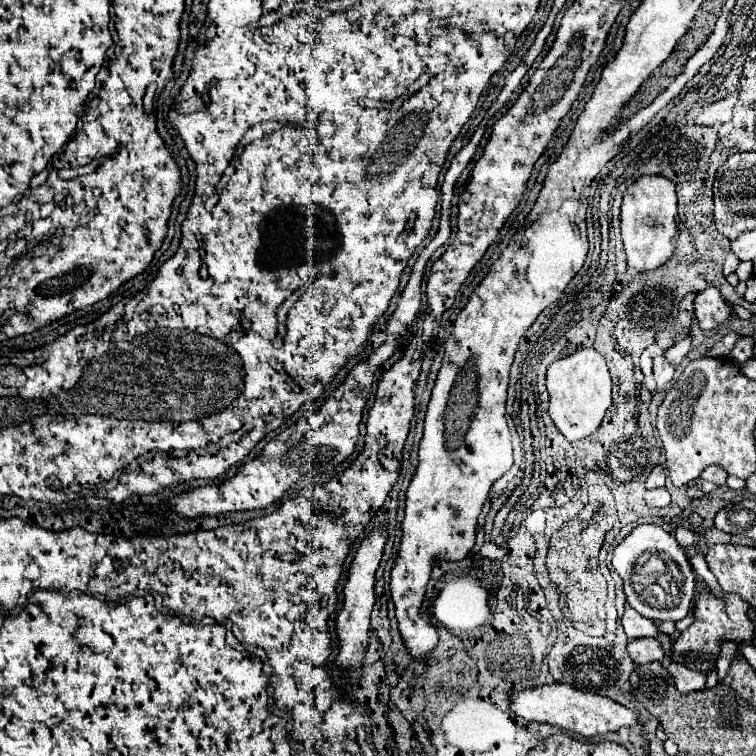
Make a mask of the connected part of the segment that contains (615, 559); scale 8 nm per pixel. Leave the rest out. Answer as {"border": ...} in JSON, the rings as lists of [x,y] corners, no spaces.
{"border":[[[638,525],[612,555],[612,567],[624,581],[624,595],[630,607],[652,621],[680,621],[692,609],[694,573],[684,549],[658,525]]]}

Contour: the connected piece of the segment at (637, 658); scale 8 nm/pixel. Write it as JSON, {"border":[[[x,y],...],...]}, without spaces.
{"border":[[[652,637],[628,641],[628,653],[636,665],[646,665],[646,663],[664,659],[664,651],[662,651],[660,643]]]}

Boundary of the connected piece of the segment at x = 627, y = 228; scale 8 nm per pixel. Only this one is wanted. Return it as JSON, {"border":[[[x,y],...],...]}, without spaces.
{"border":[[[644,175],[624,191],[622,201],[622,239],[628,265],[636,271],[650,271],[664,265],[678,243],[676,185],[660,175]]]}

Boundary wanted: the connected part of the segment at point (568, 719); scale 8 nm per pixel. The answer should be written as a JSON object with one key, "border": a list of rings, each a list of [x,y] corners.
{"border":[[[566,683],[540,685],[540,687],[532,687],[532,689],[518,689],[518,691],[510,693],[508,701],[510,701],[510,709],[526,721],[558,725],[560,729],[578,733],[582,737],[606,735],[606,733],[618,731],[620,727],[632,727],[632,725],[636,725],[636,719],[638,719],[636,711],[626,709],[624,705],[620,705],[608,697],[592,695],[592,693],[574,689]]]}

